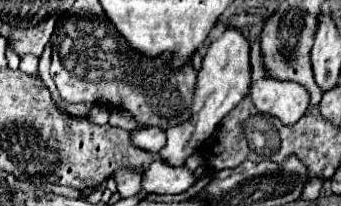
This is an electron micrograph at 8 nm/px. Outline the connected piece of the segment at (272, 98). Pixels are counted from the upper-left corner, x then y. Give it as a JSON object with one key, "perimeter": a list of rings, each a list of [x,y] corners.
{"perimeter":[[[257,80],[251,84],[249,96],[261,114],[279,118],[283,124],[295,124],[309,108],[309,94],[297,82]]]}

